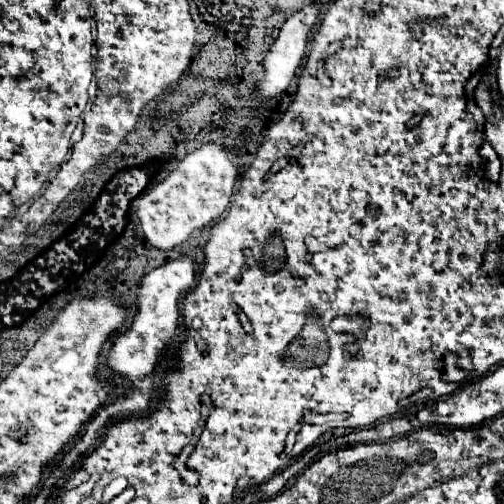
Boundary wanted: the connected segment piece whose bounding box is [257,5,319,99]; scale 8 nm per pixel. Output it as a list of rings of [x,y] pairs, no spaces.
[[[307,5],[305,9],[297,11],[295,15],[291,15],[283,27],[279,29],[279,37],[275,39],[275,43],[271,45],[265,61],[263,61],[263,67],[265,67],[265,77],[257,83],[257,89],[259,89],[259,95],[263,99],[269,99],[269,97],[275,97],[275,95],[281,95],[283,91],[287,91],[287,87],[291,85],[291,81],[297,77],[297,69],[303,65],[303,55],[307,51],[307,41],[309,41],[309,33],[313,31],[315,23],[317,23],[317,17],[319,17],[319,9],[315,5]]]

